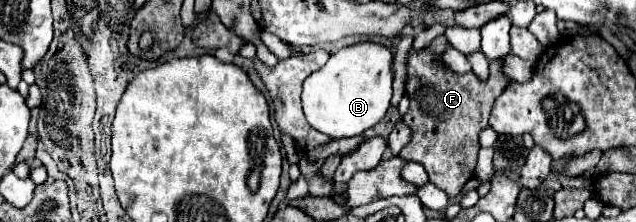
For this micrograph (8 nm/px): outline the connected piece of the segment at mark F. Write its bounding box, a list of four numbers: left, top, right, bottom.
[401,38,509,196]

